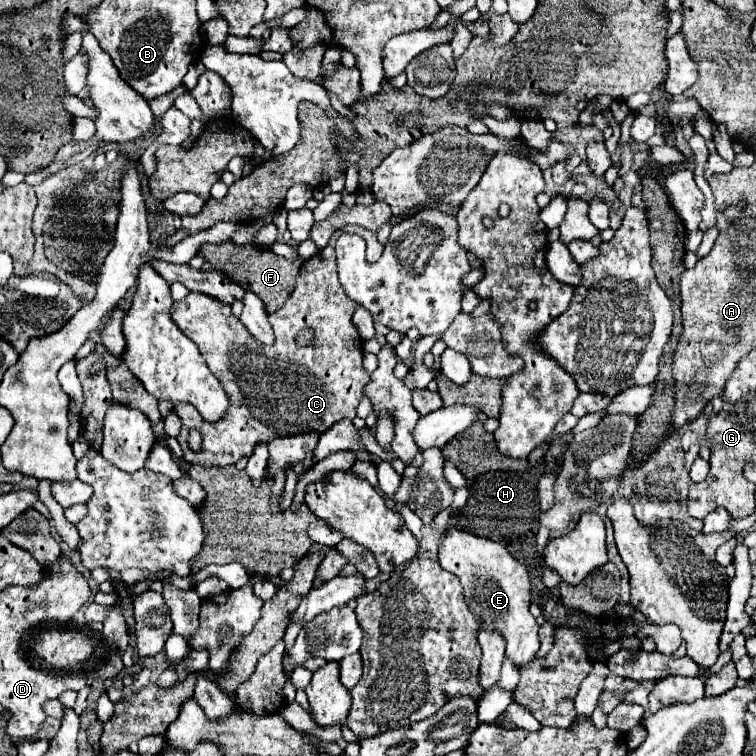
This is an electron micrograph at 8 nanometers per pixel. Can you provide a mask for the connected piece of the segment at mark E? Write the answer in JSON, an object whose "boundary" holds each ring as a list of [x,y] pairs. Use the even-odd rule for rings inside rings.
{"boundary":[[[449,529],[443,533],[439,543],[439,563],[443,569],[459,577],[465,589],[469,609],[473,613],[479,613],[481,625],[487,629],[497,629],[505,637],[505,655],[511,657],[517,667],[535,661],[535,653],[539,649],[539,625],[535,617],[529,613],[531,583],[527,567],[515,561],[501,543],[459,529]]]}

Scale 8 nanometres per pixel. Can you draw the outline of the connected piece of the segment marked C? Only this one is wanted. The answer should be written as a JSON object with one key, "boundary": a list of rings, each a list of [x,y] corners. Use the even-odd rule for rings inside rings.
{"boundary":[[[342,230],[336,231],[327,249],[321,249],[303,263],[295,291],[285,305],[269,317],[275,329],[275,343],[269,347],[253,341],[245,325],[233,317],[231,307],[213,301],[213,297],[189,293],[183,301],[173,303],[173,321],[199,345],[211,373],[223,381],[231,399],[229,413],[213,425],[201,421],[201,415],[191,404],[175,405],[175,413],[181,419],[177,441],[185,453],[185,461],[205,467],[225,467],[241,457],[249,457],[255,445],[269,443],[275,437],[311,431],[325,433],[341,419],[355,419],[369,375],[361,365],[363,345],[351,321],[359,303],[345,293],[337,279],[335,241],[341,234]],[[301,327],[313,327],[317,339],[313,347],[297,347],[295,337]],[[189,429],[197,429],[203,435],[201,453],[193,453],[187,447]]]}

